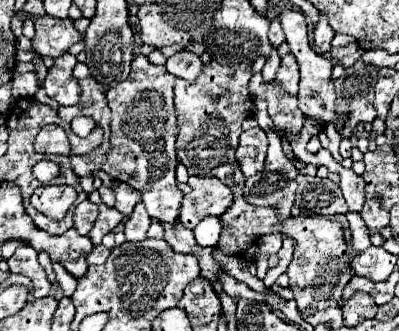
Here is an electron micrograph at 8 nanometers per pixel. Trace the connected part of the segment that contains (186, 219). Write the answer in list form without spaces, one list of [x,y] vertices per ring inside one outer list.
[[[190,177],[190,193],[184,195],[180,221],[186,229],[194,229],[206,215],[222,215],[232,205],[232,191],[216,177]]]

